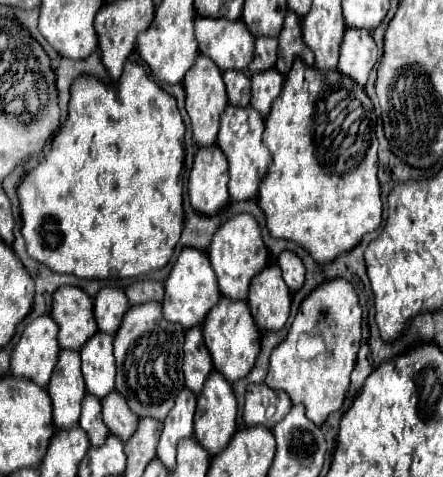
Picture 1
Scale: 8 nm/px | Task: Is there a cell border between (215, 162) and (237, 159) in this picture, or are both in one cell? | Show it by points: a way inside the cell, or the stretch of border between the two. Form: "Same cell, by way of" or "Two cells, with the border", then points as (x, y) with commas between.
Two cells, with the border (217, 144), (218, 147), (222, 148), (223, 154), (226, 155), (228, 160), (228, 171), (230, 176), (230, 180), (228, 183), (228, 191), (230, 201)

